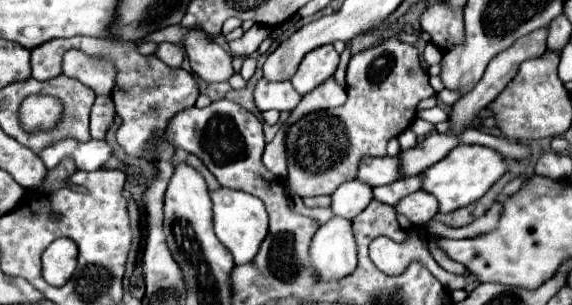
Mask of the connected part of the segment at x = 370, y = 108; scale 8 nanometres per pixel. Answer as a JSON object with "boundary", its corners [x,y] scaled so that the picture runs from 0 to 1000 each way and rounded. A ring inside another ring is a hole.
{"boundary":[[[691,125],[621,177],[603,269],[607,334],[600,348],[544,367],[505,420],[502,603],[519,643],[582,636],[593,603],[621,584],[631,511],[677,511],[677,466],[712,426],[726,393],[729,341],[760,308],[750,249],[736,230],[729,157]]]}

